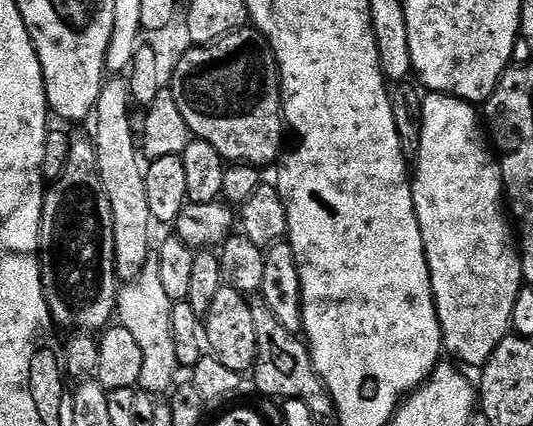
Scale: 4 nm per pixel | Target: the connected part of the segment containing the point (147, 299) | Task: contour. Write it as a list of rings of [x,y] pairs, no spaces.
[[[148,269],[130,284],[119,296],[118,322],[133,333],[143,358],[142,379],[139,387],[148,396],[159,397],[162,391],[170,392],[176,386],[175,374],[181,371],[177,361],[177,345],[173,333],[173,301],[165,293],[158,270]]]

